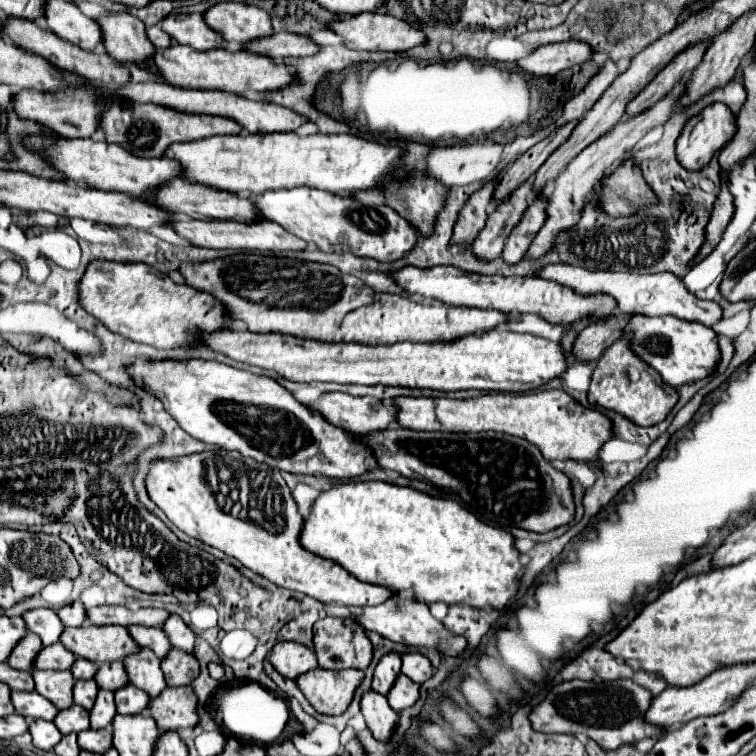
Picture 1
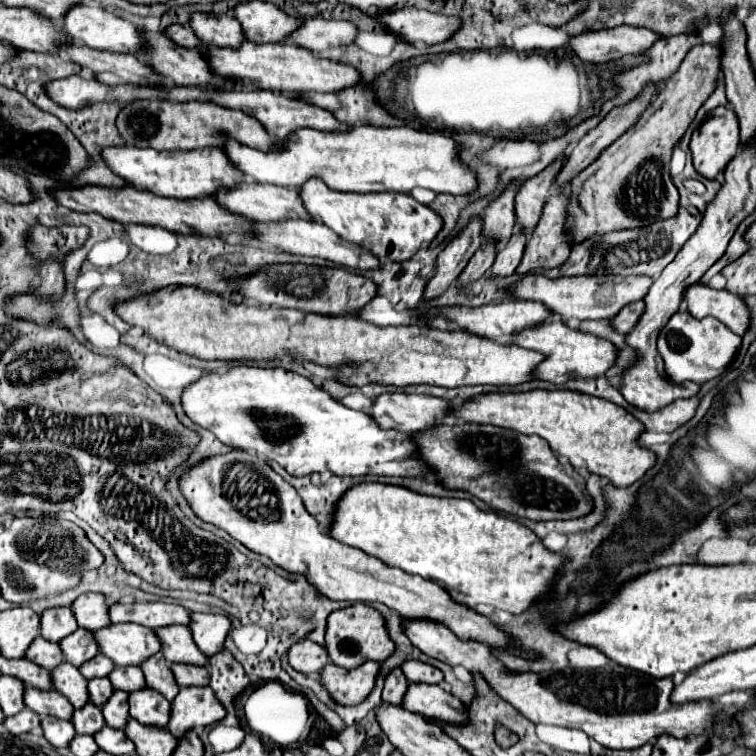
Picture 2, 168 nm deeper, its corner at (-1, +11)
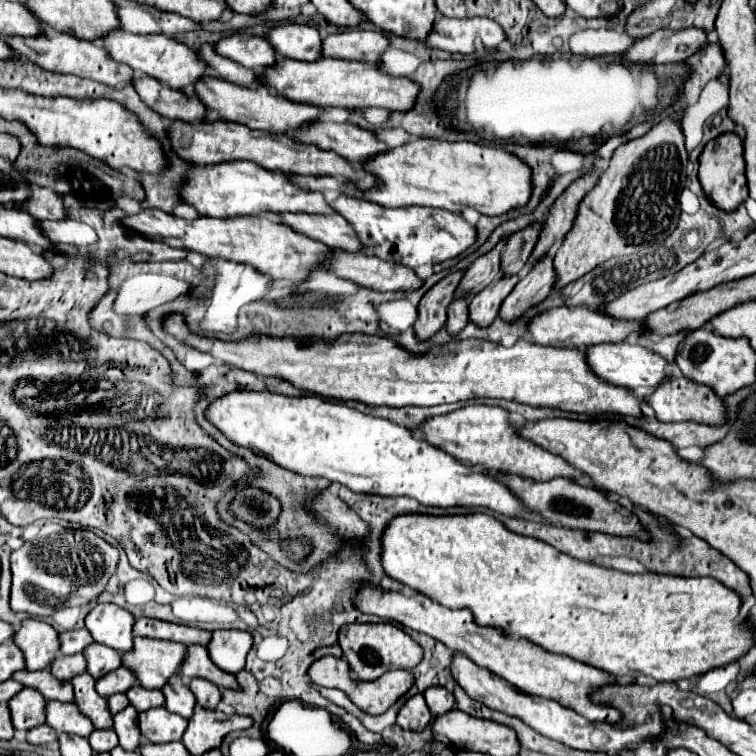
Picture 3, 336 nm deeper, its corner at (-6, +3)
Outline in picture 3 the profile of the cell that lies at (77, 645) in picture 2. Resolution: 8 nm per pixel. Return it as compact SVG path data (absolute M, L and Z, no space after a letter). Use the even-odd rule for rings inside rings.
M93 643L89 645L89 649L85 649L85 657L87 657L87 671L95 677L95 679L101 679L103 675L119 669L123 665L121 661L121 653L107 647L107 645L99 645L99 643Z

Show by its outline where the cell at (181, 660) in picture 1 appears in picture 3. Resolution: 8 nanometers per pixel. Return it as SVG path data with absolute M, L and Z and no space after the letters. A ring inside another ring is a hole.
M193 679L191 681L191 691L197 697L197 705L203 709L217 709L219 701L221 701L221 691L217 685L203 681L203 679Z

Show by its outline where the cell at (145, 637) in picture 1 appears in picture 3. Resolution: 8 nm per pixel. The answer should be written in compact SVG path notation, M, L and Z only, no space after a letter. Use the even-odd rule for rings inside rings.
M191 645L187 649L187 661L183 661L183 671L181 675L189 675L189 677L201 677L207 679L211 683L215 683L217 687L225 687L225 689L239 689L237 677L231 673L221 671L209 657L207 649L203 649L201 645Z

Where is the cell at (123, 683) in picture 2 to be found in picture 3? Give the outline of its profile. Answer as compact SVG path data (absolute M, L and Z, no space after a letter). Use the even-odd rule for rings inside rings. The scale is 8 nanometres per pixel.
M135 685L135 689L129 689L127 691L127 697L129 697L131 705L137 709L137 713L165 705L165 695L161 691L145 689L141 685Z

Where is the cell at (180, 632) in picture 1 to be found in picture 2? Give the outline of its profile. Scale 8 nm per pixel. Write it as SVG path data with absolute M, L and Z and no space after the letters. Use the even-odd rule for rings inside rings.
M190 613L190 633L196 647L204 653L216 653L224 647L224 637L230 631L230 619L226 615Z

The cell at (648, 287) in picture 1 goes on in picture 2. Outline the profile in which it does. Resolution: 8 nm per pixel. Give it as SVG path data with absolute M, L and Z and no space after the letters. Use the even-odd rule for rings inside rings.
M694 283L686 287L684 299L686 311L696 317L716 317L720 323L724 323L728 329L732 329L736 335L744 335L748 327L748 307L744 305L742 297L732 295L726 289L712 289L702 283Z

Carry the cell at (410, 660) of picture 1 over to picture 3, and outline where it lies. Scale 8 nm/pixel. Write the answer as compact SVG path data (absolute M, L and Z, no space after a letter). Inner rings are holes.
M435 687L435 689L427 689L425 691L425 701L433 713L433 717L445 715L449 711L455 709L455 697L451 691L443 689L443 687Z

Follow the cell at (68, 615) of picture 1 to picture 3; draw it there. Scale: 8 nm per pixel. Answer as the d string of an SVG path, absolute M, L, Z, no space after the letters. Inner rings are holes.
M99 603L85 619L85 627L91 637L119 653L133 649L133 625L135 617L113 603Z

